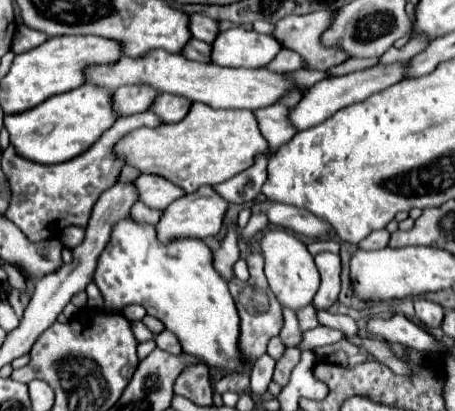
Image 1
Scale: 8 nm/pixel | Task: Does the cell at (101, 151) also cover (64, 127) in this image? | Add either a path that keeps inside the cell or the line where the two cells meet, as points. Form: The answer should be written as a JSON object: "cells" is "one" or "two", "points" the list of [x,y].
{"cells":"two","points":[[49,165],[69,161],[69,159],[73,159],[73,157],[77,157],[77,155],[87,151],[107,129],[113,126],[113,123],[118,118]]}

